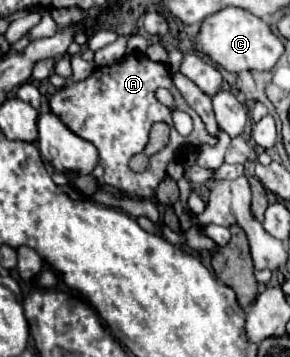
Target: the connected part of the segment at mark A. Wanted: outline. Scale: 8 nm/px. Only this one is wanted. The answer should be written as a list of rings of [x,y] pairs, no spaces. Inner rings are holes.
[[[125,55],[123,59],[115,61],[113,65],[107,67],[95,67],[95,71],[85,79],[79,81],[77,85],[67,85],[59,93],[51,97],[51,111],[77,135],[83,139],[91,141],[97,147],[99,153],[99,165],[105,169],[103,183],[117,189],[125,197],[137,197],[137,199],[153,199],[157,193],[159,183],[163,183],[167,175],[167,167],[171,161],[183,161],[185,159],[185,149],[189,147],[201,147],[201,145],[217,145],[217,137],[211,133],[205,133],[205,123],[201,117],[189,109],[181,93],[175,89],[171,81],[171,73],[163,63],[151,61],[147,55]],[[159,87],[165,87],[173,95],[173,109],[181,109],[191,115],[193,119],[193,131],[183,137],[177,133],[173,125],[173,109],[163,105],[157,97],[155,91]],[[155,121],[165,121],[171,127],[171,139],[161,149],[149,159],[149,169],[135,173],[129,167],[129,161],[135,153],[141,153],[143,147],[147,145],[149,129]]]

